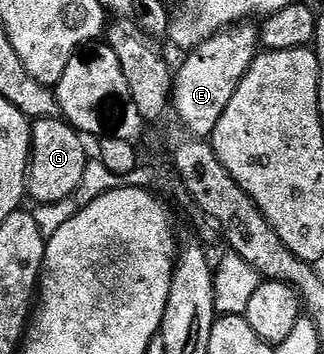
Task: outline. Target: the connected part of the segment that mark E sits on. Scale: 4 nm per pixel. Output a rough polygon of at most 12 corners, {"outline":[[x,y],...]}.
{"outline":[[259,28],[221,29],[188,53],[172,103],[212,137],[259,54]]}

